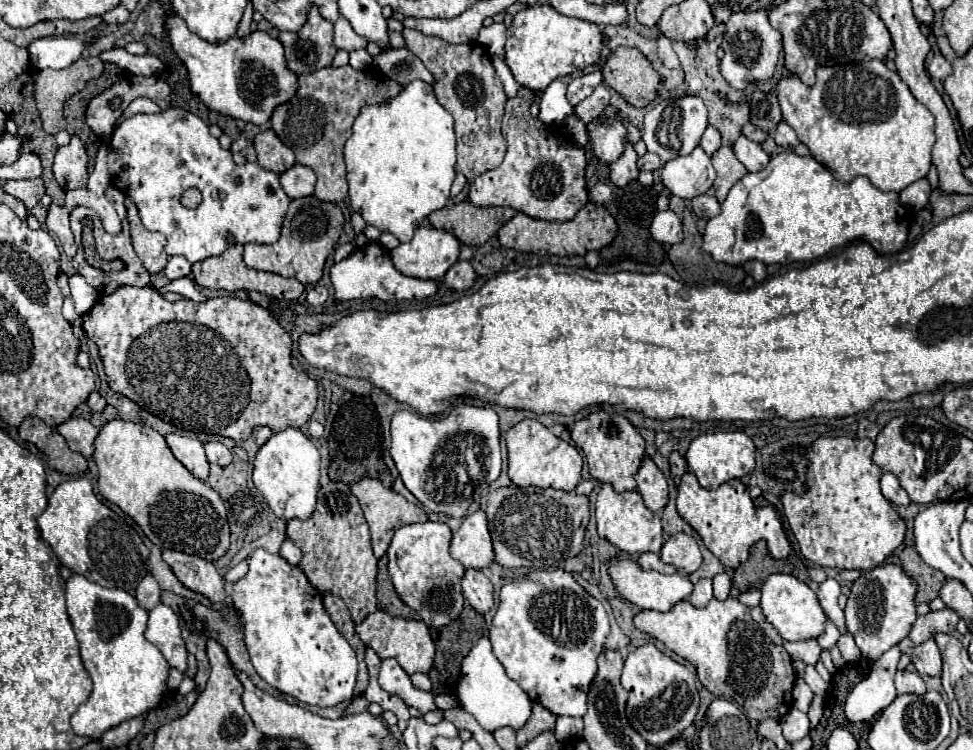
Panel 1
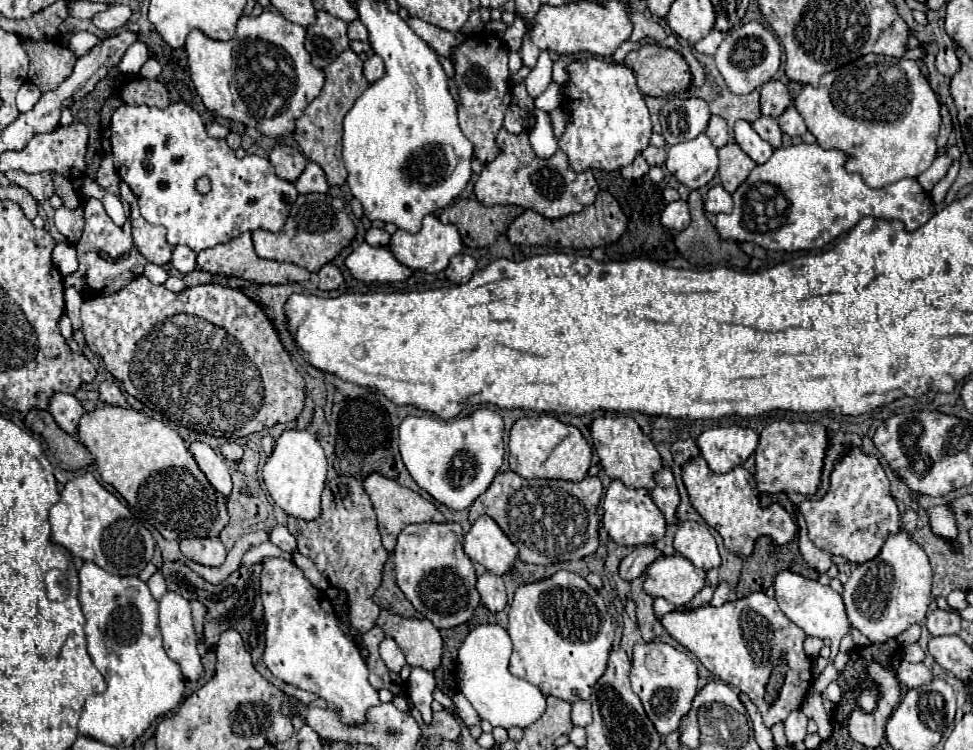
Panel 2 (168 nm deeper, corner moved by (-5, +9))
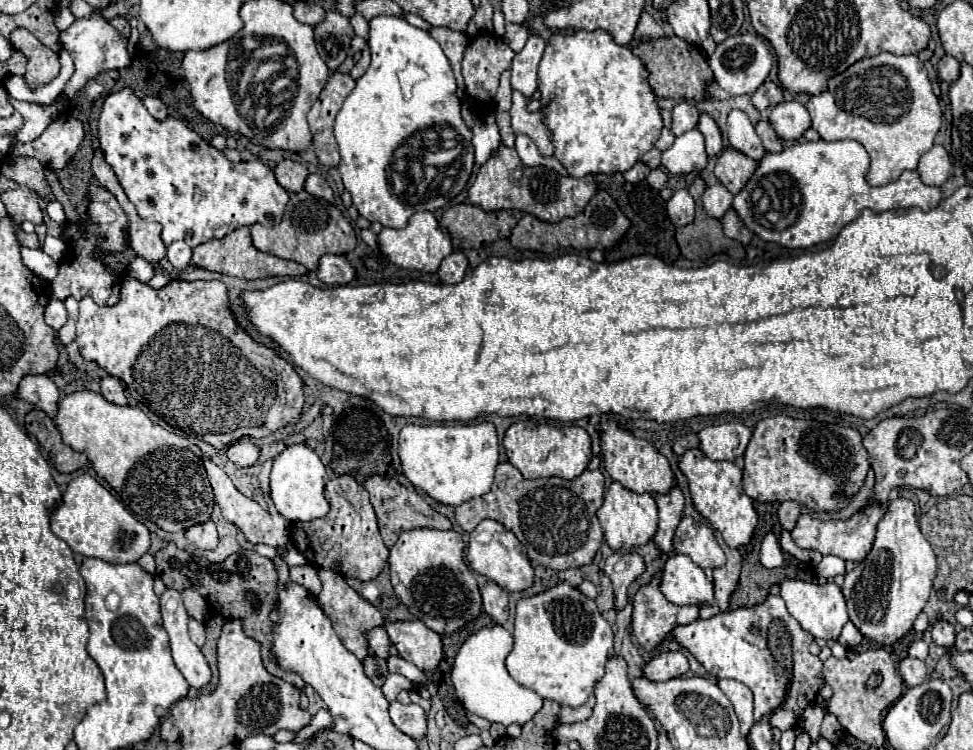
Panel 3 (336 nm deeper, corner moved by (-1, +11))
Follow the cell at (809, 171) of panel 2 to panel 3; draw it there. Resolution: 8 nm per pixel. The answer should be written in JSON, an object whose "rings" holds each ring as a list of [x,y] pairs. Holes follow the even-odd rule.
{"rings":[[[855,140],[797,142],[789,148],[783,148],[783,152],[767,152],[759,160],[757,170],[753,172],[745,188],[733,198],[731,208],[737,212],[745,228],[757,234],[761,240],[775,242],[785,248],[811,248],[815,244],[835,238],[841,232],[841,228],[853,222],[865,208],[873,212],[887,212],[899,208],[921,208],[923,212],[929,212],[941,202],[941,190],[937,186],[923,184],[917,172],[905,170],[895,182],[873,188],[865,182],[867,168],[869,168],[869,154]]]}

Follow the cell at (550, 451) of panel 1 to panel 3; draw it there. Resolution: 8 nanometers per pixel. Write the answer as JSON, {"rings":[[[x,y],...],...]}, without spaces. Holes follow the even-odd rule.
{"rings":[[[521,420],[507,428],[503,448],[509,462],[523,474],[523,478],[557,476],[563,480],[577,478],[591,460],[589,434],[579,426],[551,426],[539,420]]]}

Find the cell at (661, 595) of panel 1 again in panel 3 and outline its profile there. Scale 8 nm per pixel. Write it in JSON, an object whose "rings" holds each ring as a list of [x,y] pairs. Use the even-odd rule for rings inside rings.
{"rings":[[[685,554],[667,558],[659,588],[673,604],[709,604],[713,600],[713,582]]]}

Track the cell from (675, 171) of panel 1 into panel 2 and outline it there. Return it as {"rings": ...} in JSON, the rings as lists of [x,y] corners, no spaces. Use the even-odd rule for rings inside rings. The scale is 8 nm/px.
{"rings":[[[705,134],[693,140],[675,144],[667,150],[667,170],[685,186],[697,190],[707,186],[707,182],[717,172],[717,148]]]}

